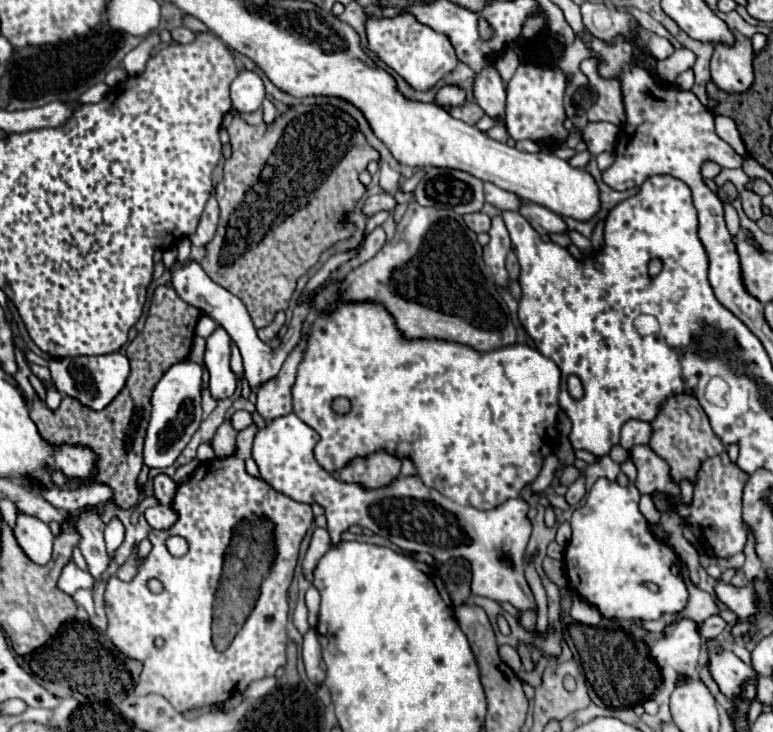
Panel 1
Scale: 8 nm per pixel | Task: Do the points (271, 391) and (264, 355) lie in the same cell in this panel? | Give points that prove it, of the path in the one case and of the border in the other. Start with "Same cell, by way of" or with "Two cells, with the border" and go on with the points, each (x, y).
Two cells, with the border (255, 391), (262, 384), (266, 384), (272, 378), (276, 378), (283, 365)

